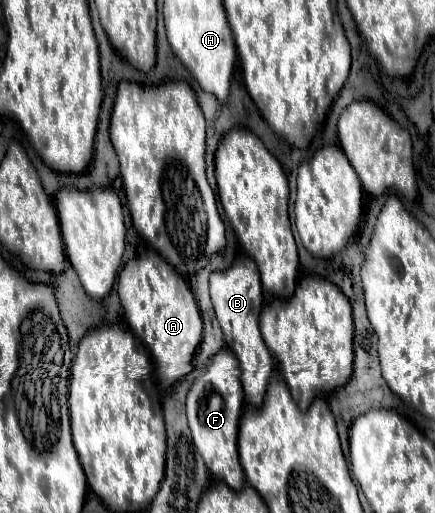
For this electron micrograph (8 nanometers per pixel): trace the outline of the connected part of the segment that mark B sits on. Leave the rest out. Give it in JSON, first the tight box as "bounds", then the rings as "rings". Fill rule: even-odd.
{"bounds":[209,254,273,406],"rings":[[[241,254],[233,262],[231,268],[211,274],[209,288],[211,288],[215,316],[217,316],[221,330],[223,330],[223,336],[225,336],[225,344],[227,344],[227,348],[233,350],[233,354],[239,360],[245,402],[249,406],[261,406],[261,402],[265,398],[267,384],[269,384],[269,376],[273,370],[273,358],[271,358],[269,350],[261,338],[261,332],[259,332],[259,312],[263,306],[259,270],[249,256]]]}

